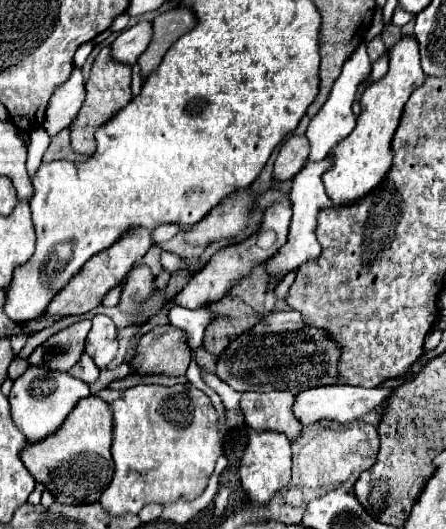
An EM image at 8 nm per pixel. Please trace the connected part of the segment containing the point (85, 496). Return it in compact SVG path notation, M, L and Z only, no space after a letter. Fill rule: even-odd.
M87 396L77 402L63 426L47 436L41 442L27 444L21 452L23 464L35 476L37 482L43 482L51 490L59 504L91 504L111 482L113 476L113 412L111 406L97 396Z

